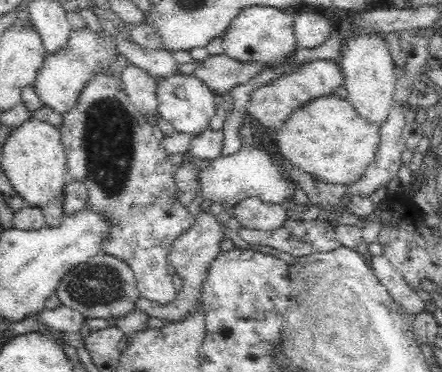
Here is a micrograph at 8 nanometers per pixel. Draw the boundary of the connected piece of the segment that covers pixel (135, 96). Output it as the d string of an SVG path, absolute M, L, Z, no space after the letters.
M130 64L124 68L120 78L126 95L133 107L145 116L158 115L156 101L156 81L145 69Z

